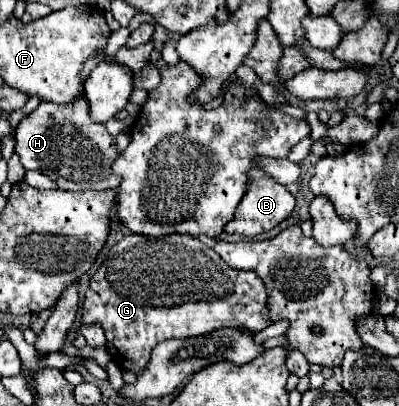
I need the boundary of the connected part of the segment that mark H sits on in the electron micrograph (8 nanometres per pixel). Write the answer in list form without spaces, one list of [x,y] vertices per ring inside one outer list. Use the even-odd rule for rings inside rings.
[[[80,98],[72,106],[40,102],[16,128],[16,154],[26,170],[38,170],[56,182],[60,190],[108,190],[120,186],[120,176],[112,174],[112,162],[118,158],[116,140],[104,124],[96,124],[88,114],[88,100]]]

